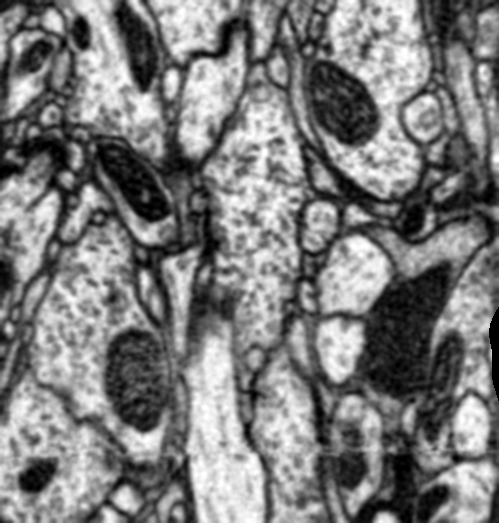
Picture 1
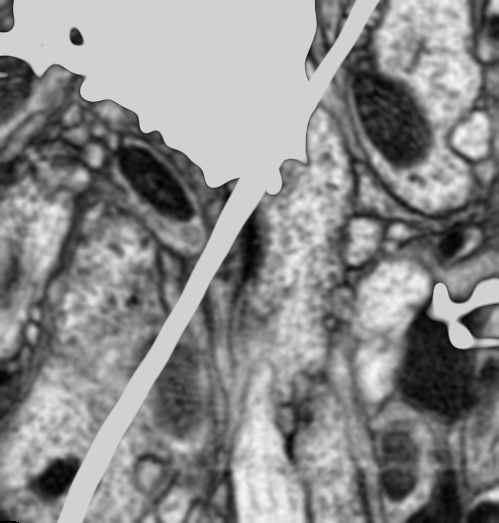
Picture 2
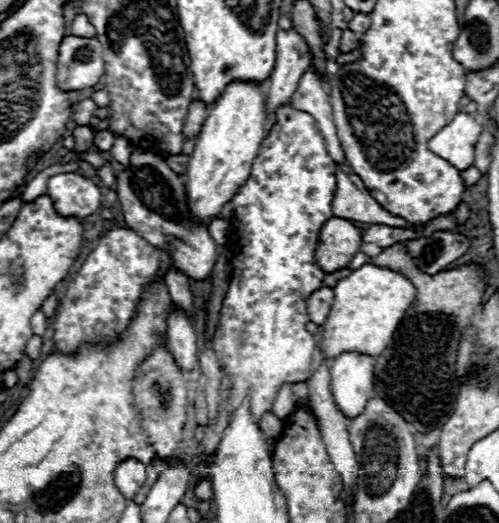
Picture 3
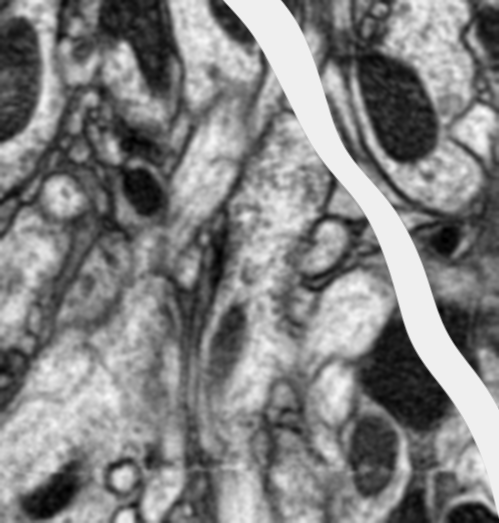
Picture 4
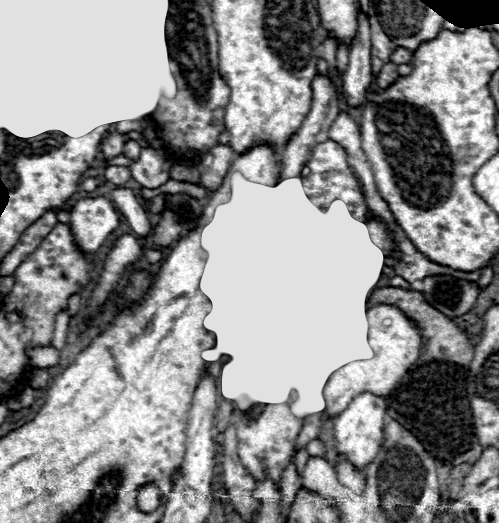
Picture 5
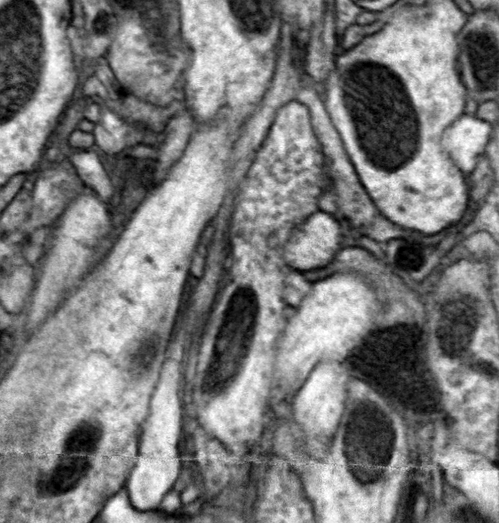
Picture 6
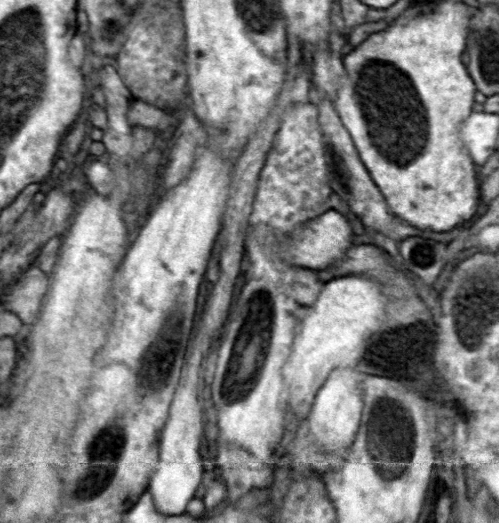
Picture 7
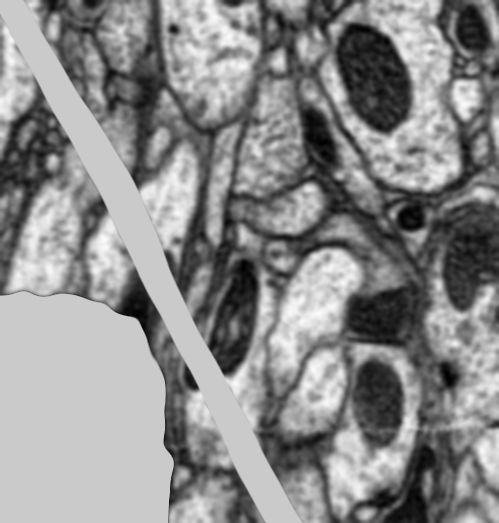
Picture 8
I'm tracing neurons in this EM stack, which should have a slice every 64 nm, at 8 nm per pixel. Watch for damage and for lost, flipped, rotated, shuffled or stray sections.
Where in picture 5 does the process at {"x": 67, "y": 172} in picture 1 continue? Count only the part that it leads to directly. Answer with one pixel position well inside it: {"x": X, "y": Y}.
{"x": 92, "y": 221}

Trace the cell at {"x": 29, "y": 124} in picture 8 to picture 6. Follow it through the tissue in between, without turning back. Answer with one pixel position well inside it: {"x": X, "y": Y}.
{"x": 70, "y": 123}

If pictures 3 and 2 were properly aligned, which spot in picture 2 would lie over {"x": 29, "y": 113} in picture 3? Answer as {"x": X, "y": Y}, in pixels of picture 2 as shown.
{"x": 22, "y": 100}

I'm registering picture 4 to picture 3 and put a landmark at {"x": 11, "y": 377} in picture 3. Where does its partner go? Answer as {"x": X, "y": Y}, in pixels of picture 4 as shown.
{"x": 5, "y": 378}

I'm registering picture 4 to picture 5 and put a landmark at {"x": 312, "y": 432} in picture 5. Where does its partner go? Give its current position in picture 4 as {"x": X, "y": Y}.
{"x": 281, "y": 405}

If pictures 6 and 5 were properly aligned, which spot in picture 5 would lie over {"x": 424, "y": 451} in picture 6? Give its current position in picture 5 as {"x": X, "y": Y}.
{"x": 457, "y": 490}

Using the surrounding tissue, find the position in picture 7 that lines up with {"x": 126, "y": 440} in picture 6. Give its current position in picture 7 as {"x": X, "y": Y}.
{"x": 148, "y": 446}

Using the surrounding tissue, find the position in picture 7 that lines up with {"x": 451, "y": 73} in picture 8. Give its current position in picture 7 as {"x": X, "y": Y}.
{"x": 470, "y": 109}

